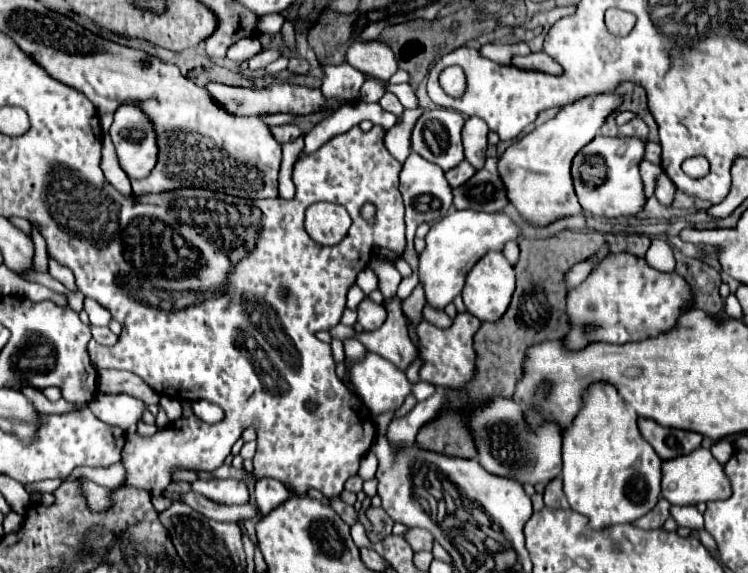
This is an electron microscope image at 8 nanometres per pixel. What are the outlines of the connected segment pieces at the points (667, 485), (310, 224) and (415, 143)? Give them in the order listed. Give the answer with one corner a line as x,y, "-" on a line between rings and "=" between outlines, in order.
697,448
691,454
683,454
673,460
665,460
661,464
661,474
661,496
675,506
693,506
697,502
723,500
731,496
731,486
723,474
723,466
705,448
=
320,202
307,208
304,226
315,242
322,246
334,246
346,236
351,218
343,206
=
425,110
413,128
411,148
447,172
465,158
461,144
463,122
463,114
455,110

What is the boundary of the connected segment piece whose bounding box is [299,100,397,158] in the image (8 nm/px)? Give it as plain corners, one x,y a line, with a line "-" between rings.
347,102
341,108
337,108
335,112
331,112
327,118
323,118
319,124
315,124
307,136
305,136
305,148
301,152
299,158
315,152
321,144
325,144
329,138
333,138
339,132
349,130
351,126
363,122
363,120
371,120
373,124
389,130
391,126
395,126
397,118
391,112
385,112
379,104
365,104
365,102

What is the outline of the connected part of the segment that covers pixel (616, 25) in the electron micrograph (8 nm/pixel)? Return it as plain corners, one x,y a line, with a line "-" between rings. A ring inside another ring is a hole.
609,8
605,12
605,26
615,36
627,36
635,24
635,16
629,12
623,12
619,8

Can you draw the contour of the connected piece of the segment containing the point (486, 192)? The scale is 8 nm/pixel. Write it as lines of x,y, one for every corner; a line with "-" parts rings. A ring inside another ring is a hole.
487,158
485,166
473,174
463,186
453,188
453,206
457,210
477,210
477,212
499,212
505,204
503,182
495,172
497,158

